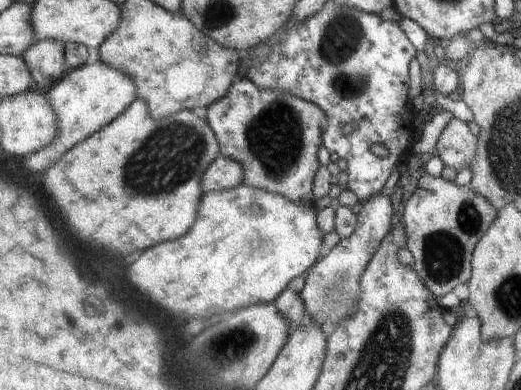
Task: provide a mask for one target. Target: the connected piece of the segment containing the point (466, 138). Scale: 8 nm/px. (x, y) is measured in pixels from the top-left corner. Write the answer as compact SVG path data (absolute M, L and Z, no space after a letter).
M452 118L440 133L434 153L444 166L450 165L457 172L472 160L475 144L476 138L469 133L467 125Z

